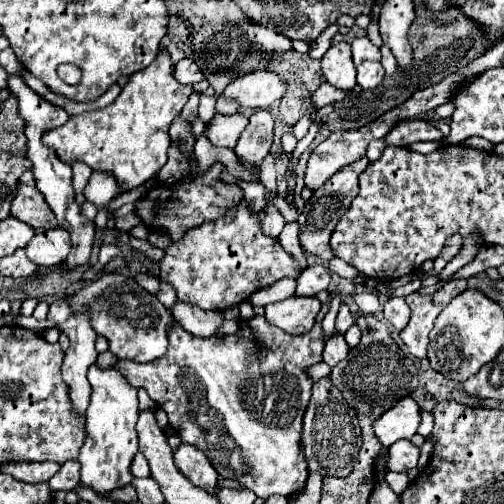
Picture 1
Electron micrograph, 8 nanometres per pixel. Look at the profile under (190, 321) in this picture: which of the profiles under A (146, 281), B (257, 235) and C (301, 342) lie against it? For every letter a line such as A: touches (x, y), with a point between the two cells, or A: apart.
A: apart
B: touches (199, 307)
C: touches (195, 334)

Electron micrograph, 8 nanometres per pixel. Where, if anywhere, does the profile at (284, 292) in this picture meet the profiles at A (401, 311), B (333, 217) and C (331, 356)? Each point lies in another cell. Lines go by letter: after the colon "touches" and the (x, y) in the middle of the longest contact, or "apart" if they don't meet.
A: apart
B: apart
C: apart

